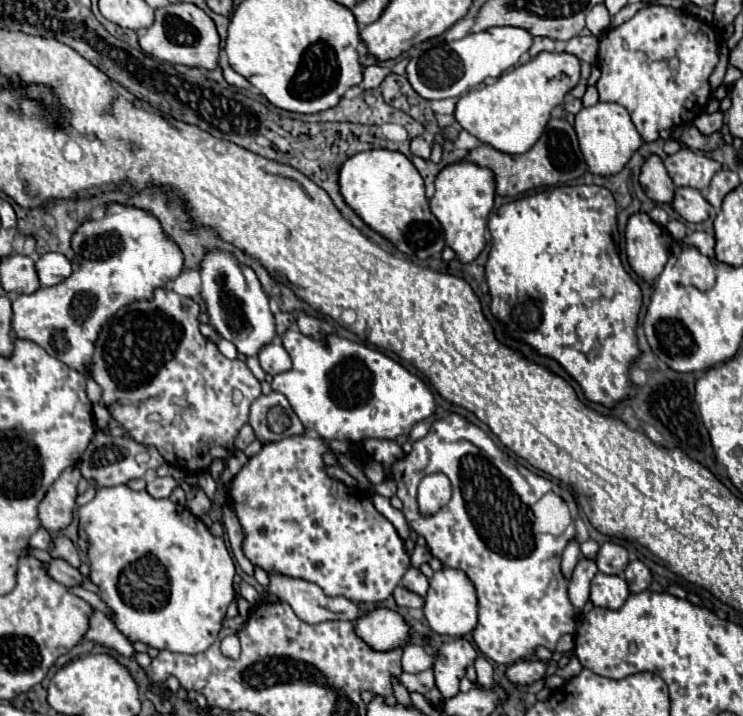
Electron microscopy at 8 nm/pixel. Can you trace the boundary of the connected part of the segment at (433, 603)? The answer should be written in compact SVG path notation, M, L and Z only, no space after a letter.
M445 567L433 575L429 585L431 587L423 607L429 627L435 633L453 639L469 635L477 625L477 597L475 597L475 589L471 589L471 581L467 581L467 577L463 577L463 573L459 573L457 569Z

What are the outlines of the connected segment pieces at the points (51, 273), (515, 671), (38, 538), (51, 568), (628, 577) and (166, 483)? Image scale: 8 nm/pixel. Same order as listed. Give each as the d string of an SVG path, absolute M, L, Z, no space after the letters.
M45 253L37 263L35 263L39 281L43 287L59 285L63 279L71 275L71 263L63 253Z
M517 661L513 665L507 667L505 675L509 681L519 683L519 685L531 685L535 681L539 681L547 671L547 663L543 661Z
M40 527L37 532L35 532L30 540L29 540L29 546L31 548L35 549L47 549L49 547L49 544L51 542L51 536L50 534L43 528Z
M49 559L45 563L45 571L51 579L55 579L57 583L65 585L65 587L75 587L75 585L81 585L83 577L79 573L79 569L73 569L67 561L63 559Z
M631 561L627 565L627 569L625 569L623 579L627 581L631 593L647 591L649 585L651 585L651 573L649 573L649 569L641 561Z
M155 477L155 481L149 481L145 489L147 489L147 493L149 493L151 497L159 499L159 497L169 497L171 491L173 491L177 485L179 485L179 481L173 479L173 477Z

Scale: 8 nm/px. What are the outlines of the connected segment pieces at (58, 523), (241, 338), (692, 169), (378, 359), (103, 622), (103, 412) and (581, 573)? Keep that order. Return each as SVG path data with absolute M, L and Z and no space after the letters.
M67 467L59 479L49 487L45 499L39 503L37 515L41 525L49 533L57 533L71 523L75 497L77 497L77 483L81 473L77 467Z
M209 253L201 263L201 285L209 323L219 331L223 339L231 341L241 355L257 357L261 347L273 343L277 337L275 317L269 311L269 299L261 289L261 283L253 269L237 265L231 253Z
M679 149L675 155L669 155L665 159L665 169L669 177L673 179L675 187L693 187L693 189L707 189L711 183L711 177L721 169L723 165L717 163L711 157L697 155L693 151Z
M289 329L283 337L283 347L293 367L273 377L271 389L287 397L305 429L325 439L351 439L355 443L367 437L397 439L409 435L413 425L429 419L437 409L433 393L417 375L411 375L403 365L365 343L333 335L327 341L315 341L303 337L297 329Z
M93 609L91 617L89 617L89 629L85 633L85 639L105 645L109 649L115 649L123 657L135 659L135 655L137 655L133 645L115 629L115 625L111 625L111 619L97 609Z
M93 405L93 417L95 417L95 425L97 427L107 427L109 425L109 421L111 421L111 415L109 415L109 411L107 411L107 407L105 405Z
M585 557L579 559L573 577L569 581L569 599L575 609L583 609L583 605L589 601L589 583L597 575L595 561L589 561Z

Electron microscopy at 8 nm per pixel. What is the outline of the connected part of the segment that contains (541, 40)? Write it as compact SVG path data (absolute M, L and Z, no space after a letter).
M535 37L535 39L533 39L533 47L529 49L529 55L531 55L531 57L537 57L541 51L553 53L555 49L557 49L555 41L547 41L547 37Z

